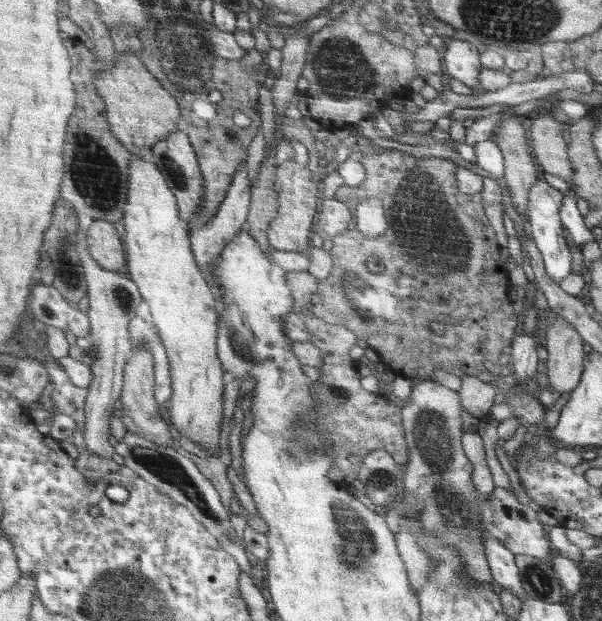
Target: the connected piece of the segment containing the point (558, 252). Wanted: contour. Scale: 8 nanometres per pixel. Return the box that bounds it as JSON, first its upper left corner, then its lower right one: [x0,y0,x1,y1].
[528,176,572,285]

